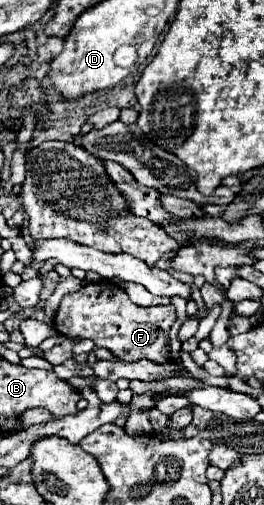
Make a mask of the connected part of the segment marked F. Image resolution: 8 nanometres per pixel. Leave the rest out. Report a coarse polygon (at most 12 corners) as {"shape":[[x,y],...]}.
{"shape":[[111,280],[63,296],[53,326],[119,360],[169,362],[173,304]]}

